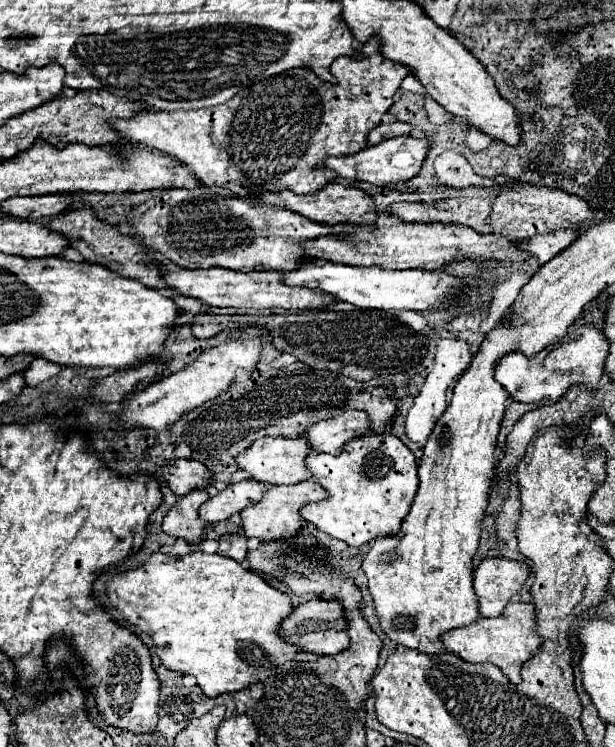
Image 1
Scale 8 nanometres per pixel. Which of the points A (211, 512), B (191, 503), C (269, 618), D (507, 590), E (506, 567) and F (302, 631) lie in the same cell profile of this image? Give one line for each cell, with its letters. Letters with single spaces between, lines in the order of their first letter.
A
B
C
D E
F

